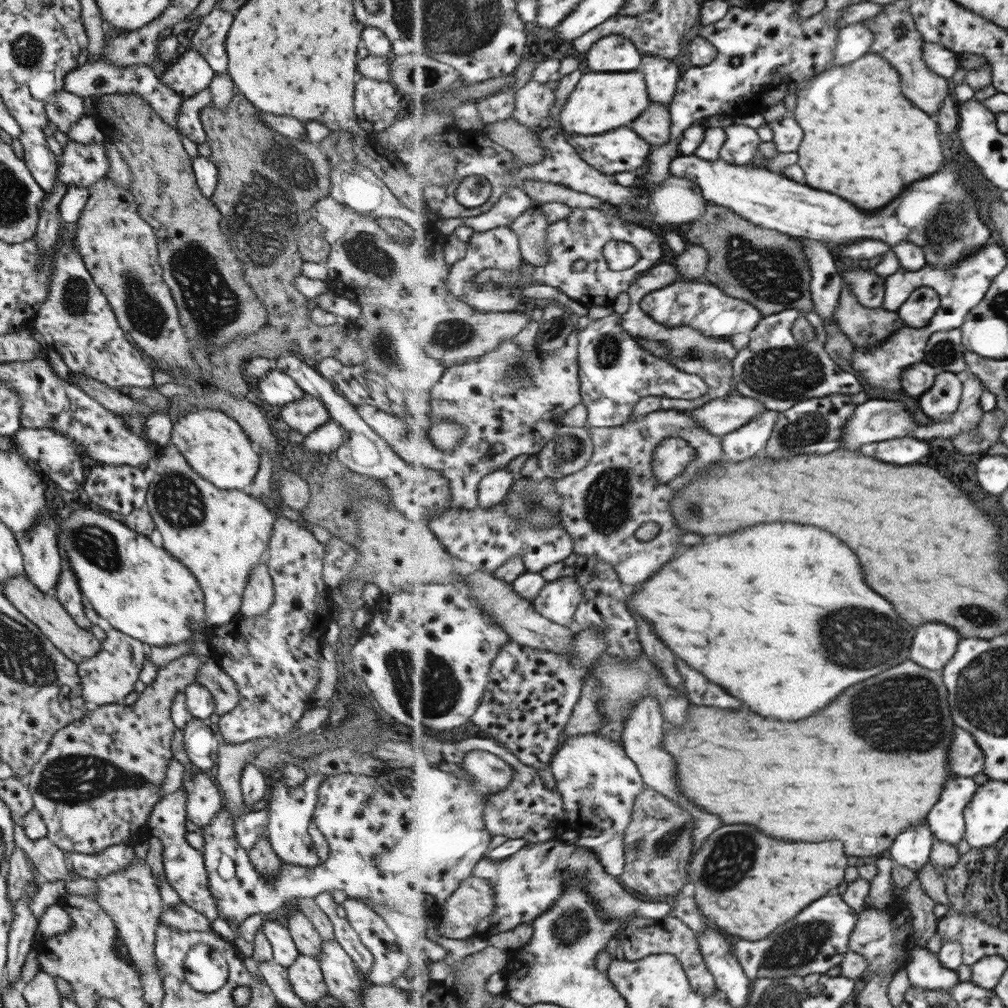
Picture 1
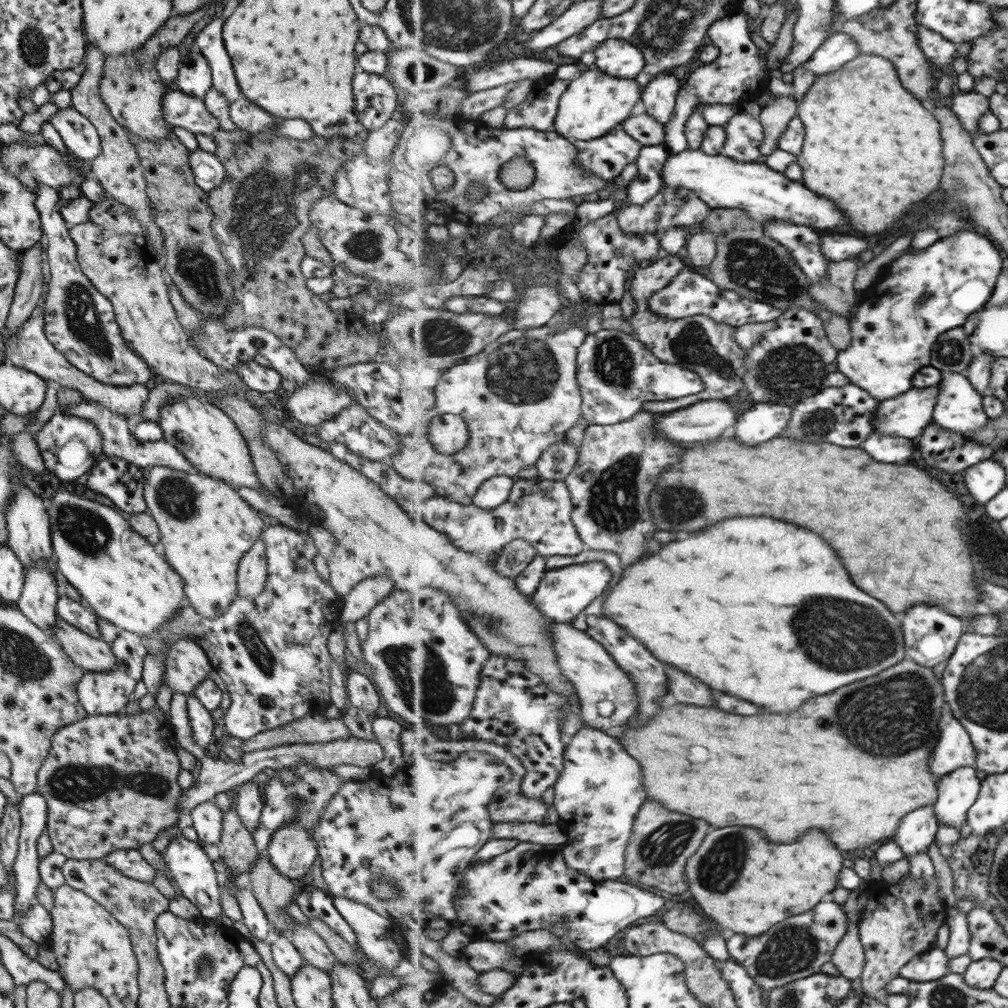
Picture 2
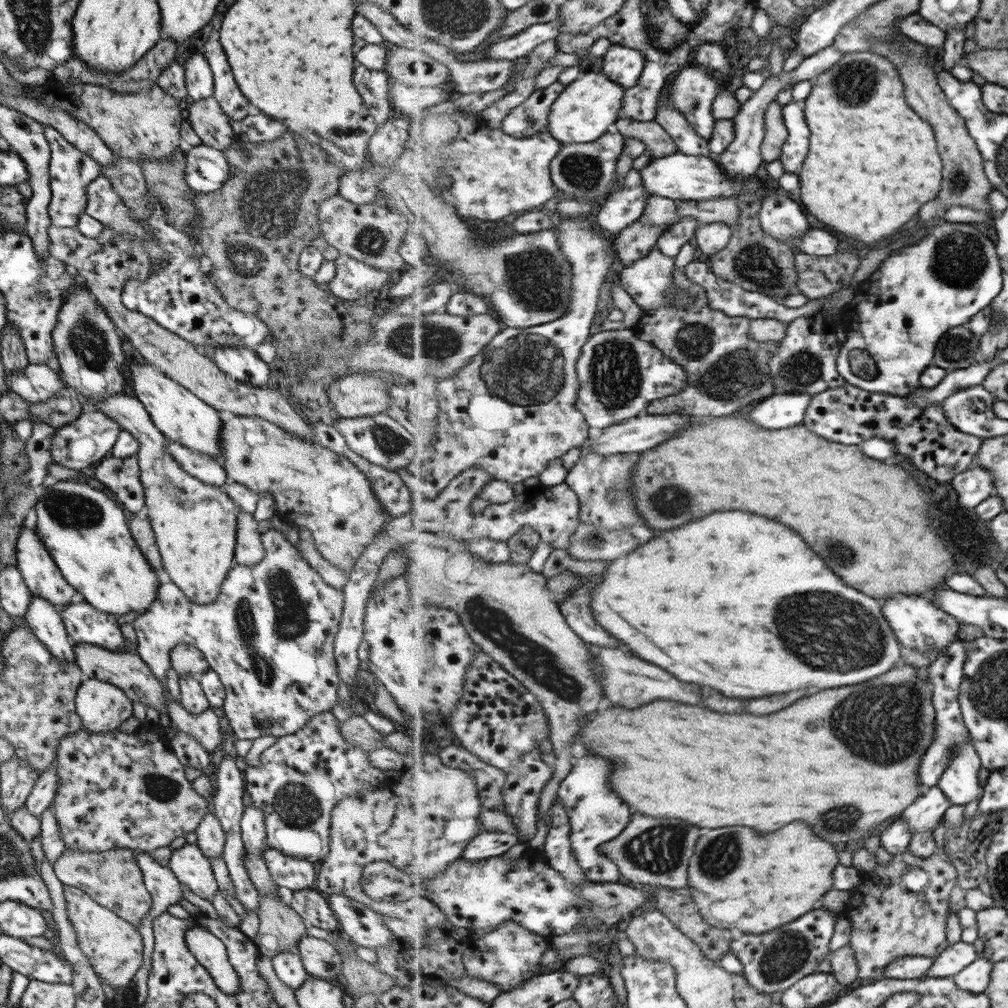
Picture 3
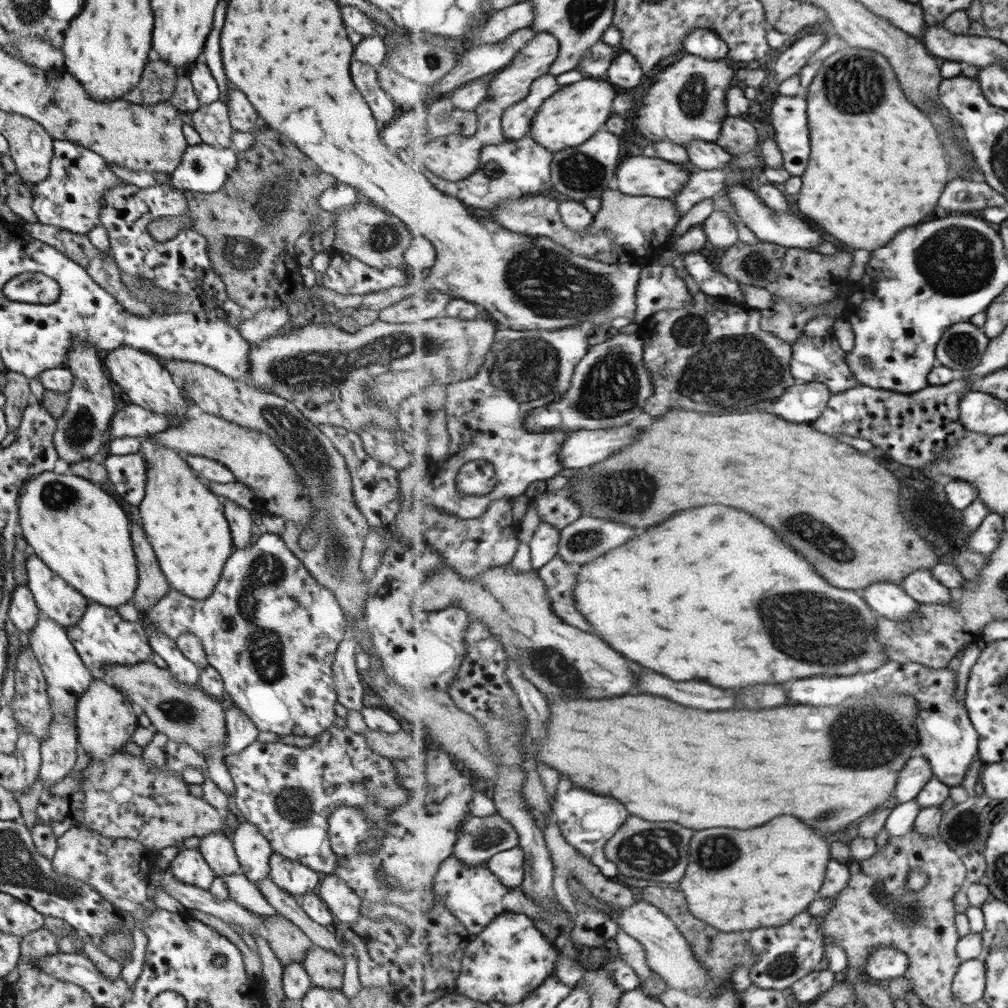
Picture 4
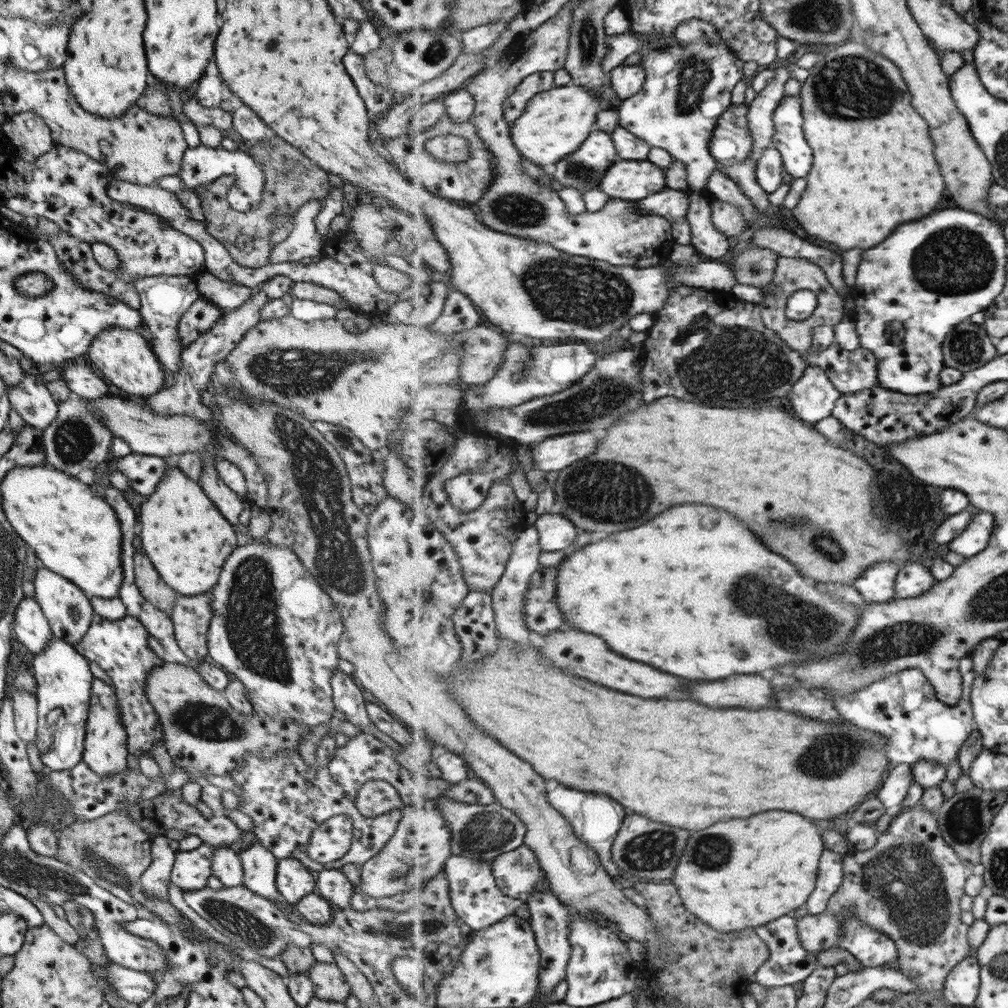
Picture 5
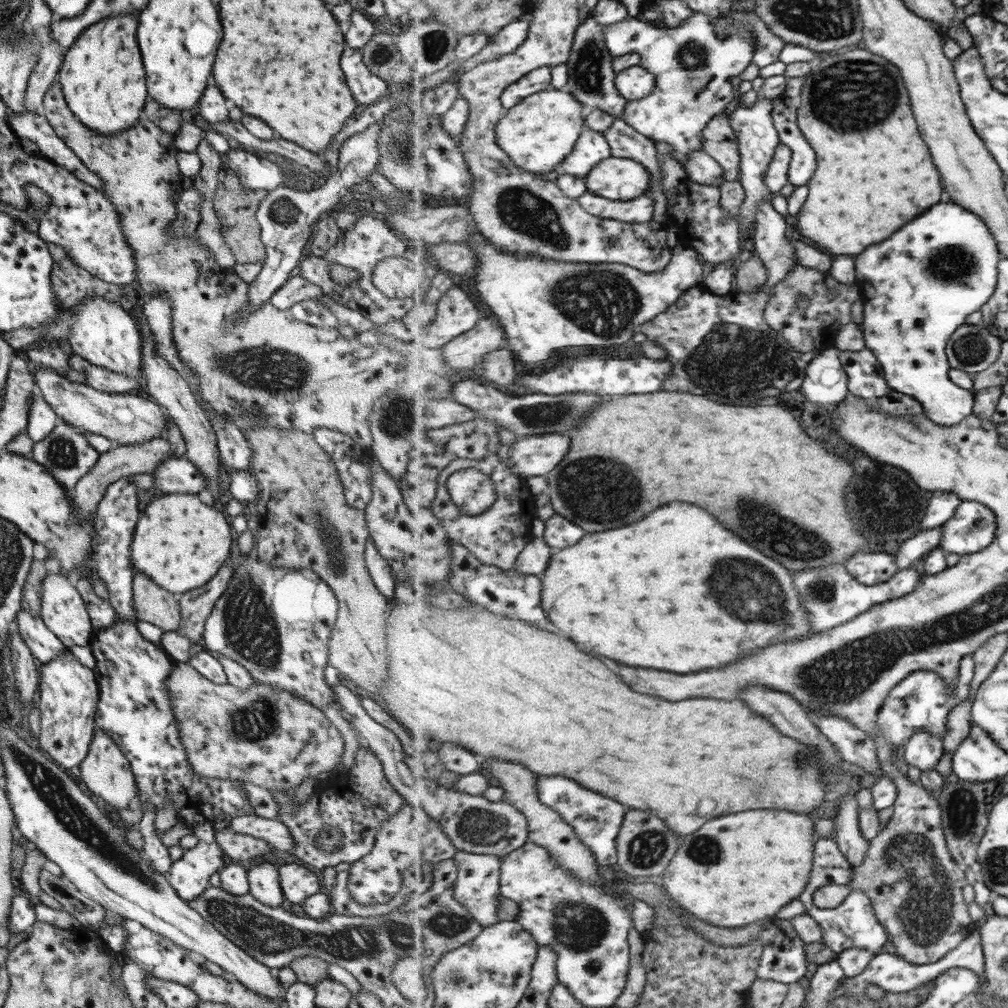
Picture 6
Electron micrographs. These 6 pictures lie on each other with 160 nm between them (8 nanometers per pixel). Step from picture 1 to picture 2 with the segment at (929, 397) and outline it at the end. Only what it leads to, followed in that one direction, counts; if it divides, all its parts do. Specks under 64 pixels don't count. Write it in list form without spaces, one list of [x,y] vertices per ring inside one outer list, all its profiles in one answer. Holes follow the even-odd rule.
[[[952,372],[943,375],[934,410],[934,422],[955,432],[970,433],[983,430],[989,419],[991,418],[984,409],[984,395],[973,386],[966,373]]]

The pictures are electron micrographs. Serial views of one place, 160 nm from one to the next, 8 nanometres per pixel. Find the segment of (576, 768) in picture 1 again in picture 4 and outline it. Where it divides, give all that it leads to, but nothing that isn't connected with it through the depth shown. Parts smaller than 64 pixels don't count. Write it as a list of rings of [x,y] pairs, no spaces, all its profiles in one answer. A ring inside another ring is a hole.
[[[562,777],[553,803],[553,815],[567,842],[596,864],[605,876],[613,878],[621,872],[618,864],[608,859],[605,848],[631,815],[625,804],[621,804],[617,798],[601,796],[594,791],[585,790],[585,787],[575,786],[569,778]]]

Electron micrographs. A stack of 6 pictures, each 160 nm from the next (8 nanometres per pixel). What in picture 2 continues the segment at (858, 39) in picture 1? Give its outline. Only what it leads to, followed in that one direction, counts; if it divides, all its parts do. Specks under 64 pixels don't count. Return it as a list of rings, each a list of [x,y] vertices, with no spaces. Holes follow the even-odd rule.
[[[839,30],[837,34],[825,40],[823,46],[801,68],[821,76],[841,70],[845,64],[860,55],[859,44],[855,42],[855,38],[851,38],[849,34],[843,34],[843,31]]]

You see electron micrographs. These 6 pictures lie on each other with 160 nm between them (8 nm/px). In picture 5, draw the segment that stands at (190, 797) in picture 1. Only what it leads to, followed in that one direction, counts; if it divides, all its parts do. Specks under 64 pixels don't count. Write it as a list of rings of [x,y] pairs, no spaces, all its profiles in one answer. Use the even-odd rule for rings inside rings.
[[[229,847],[212,848],[210,871],[223,887],[229,888],[242,884],[242,866],[239,857]]]

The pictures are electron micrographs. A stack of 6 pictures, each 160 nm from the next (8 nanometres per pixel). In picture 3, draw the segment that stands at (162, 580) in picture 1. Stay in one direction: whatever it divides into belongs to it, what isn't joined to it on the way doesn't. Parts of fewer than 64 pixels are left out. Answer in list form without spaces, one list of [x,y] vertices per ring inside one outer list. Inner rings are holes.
[[[49,480],[38,494],[33,526],[64,580],[95,610],[141,614],[157,597],[157,576],[135,546],[122,507],[101,491],[75,480]]]

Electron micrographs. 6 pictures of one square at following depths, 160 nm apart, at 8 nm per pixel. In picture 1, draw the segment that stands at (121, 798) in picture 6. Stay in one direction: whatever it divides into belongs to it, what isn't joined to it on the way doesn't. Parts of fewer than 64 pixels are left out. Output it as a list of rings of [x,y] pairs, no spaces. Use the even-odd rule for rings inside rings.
[[[105,619],[100,620],[99,626],[105,633],[105,638],[100,642],[97,654],[93,658],[87,658],[85,662],[76,664],[81,696],[88,708],[121,702],[129,692],[133,691],[133,684],[144,662],[146,647],[144,643],[115,630]]]

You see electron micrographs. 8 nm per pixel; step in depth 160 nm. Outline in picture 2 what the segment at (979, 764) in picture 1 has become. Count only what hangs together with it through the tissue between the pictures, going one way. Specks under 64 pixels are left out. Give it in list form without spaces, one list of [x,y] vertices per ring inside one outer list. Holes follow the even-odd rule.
[[[948,704],[941,717],[940,729],[943,736],[938,740],[937,750],[932,752],[933,760],[930,764],[936,779],[939,780],[964,766],[976,768],[979,758],[972,735],[961,721],[954,717]]]

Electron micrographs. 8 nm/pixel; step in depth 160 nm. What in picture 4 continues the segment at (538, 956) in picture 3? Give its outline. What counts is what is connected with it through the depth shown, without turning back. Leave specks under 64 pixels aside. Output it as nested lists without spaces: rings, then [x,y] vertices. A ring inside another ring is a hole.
[[[502,913],[484,932],[474,936],[464,950],[457,994],[485,1004],[493,1001],[507,1006],[519,1004],[555,974],[560,960],[558,948],[543,926],[526,914]]]

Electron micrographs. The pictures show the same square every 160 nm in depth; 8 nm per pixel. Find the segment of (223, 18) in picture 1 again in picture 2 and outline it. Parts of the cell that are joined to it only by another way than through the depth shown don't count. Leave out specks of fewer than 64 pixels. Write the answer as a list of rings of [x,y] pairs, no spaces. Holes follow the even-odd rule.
[[[223,18],[212,19],[195,36],[194,43],[205,58],[211,74],[212,86],[227,100],[227,104],[233,104],[239,95],[239,90],[233,78],[229,56],[225,54],[221,42],[221,24]]]

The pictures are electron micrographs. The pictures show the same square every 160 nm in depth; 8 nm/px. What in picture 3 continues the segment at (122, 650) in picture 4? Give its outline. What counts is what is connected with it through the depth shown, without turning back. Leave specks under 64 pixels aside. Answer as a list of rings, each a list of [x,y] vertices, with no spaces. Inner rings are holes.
[[[69,603],[58,610],[72,643],[100,646],[107,650],[126,650],[120,627],[113,614],[95,610],[89,603]]]

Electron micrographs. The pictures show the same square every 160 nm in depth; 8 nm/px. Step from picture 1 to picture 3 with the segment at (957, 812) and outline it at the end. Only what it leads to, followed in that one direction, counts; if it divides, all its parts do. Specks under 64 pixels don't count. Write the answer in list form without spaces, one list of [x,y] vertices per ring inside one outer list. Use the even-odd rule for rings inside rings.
[[[971,740],[958,746],[949,768],[943,773],[938,787],[949,797],[951,805],[967,805],[980,800],[984,788],[979,782],[979,770],[982,767],[980,754]]]

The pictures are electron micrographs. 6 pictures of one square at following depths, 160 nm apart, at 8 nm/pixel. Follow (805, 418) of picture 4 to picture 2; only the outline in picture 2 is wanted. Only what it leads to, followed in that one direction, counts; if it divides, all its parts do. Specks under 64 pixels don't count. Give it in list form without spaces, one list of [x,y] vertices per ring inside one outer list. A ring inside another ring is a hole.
[[[757,402],[739,416],[733,428],[736,438],[747,444],[764,444],[783,434],[793,414],[791,404]]]

